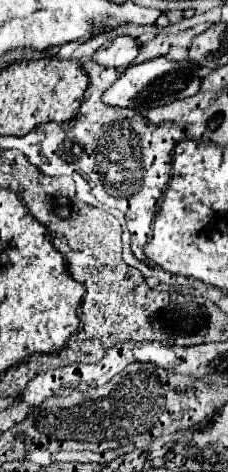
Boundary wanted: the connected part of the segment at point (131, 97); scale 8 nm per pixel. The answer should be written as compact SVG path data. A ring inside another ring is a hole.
M160 56L138 66L128 66L124 74L102 94L102 102L128 110L148 110L170 104L180 98L194 96L198 90L200 90L200 76L192 72L192 64L180 66L178 62L170 62Z

